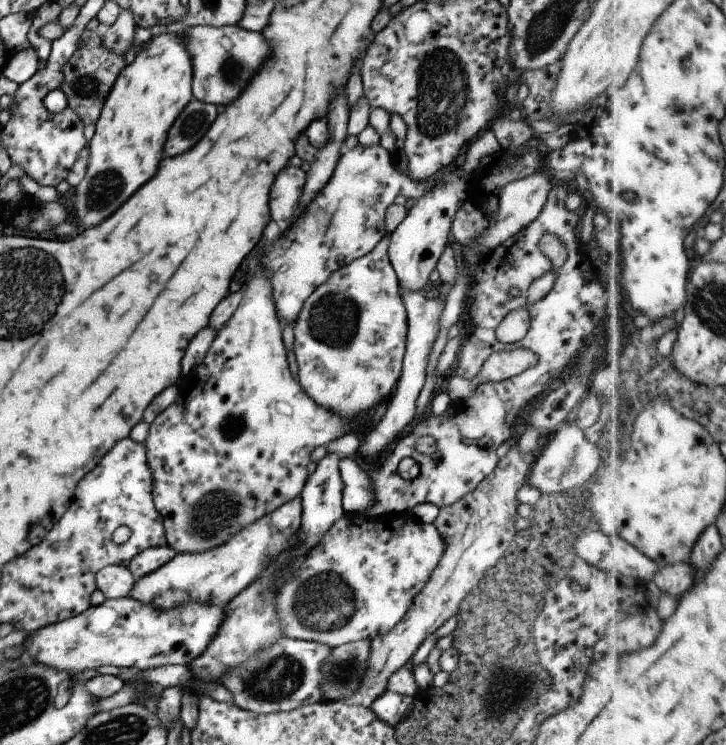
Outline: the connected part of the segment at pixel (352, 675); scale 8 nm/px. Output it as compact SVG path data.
M371 640L343 644L332 649L332 656L322 666L322 696L326 701L342 701L356 692L362 676L368 672Z

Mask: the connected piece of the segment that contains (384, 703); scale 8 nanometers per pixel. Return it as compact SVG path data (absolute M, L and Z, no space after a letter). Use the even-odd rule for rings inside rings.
M387 690L374 700L370 708L382 722L394 727L400 720L406 720L410 716L412 704L414 704L413 697Z

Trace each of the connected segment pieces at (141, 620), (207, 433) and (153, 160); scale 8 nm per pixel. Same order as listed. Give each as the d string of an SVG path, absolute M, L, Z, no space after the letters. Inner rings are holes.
M129 596L119 599L106 599L102 604L91 605L78 616L50 624L50 626L36 630L31 636L26 636L26 640L21 644L24 648L22 652L27 652L38 664L73 672L94 669L104 665L137 669L153 669L168 665L186 666L192 664L198 656L202 656L202 652L208 648L214 634L222 626L224 618L226 618L226 605L188 602L188 604L182 604L178 608L158 610L150 604L136 602Z
M258 267L243 288L242 293L240 306L236 308L232 318L217 332L217 336L212 341L210 350L206 353L202 364L194 370L190 370L181 382L176 402L170 404L164 412L156 417L152 424L149 424L149 435L145 445L148 464L153 476L152 500L154 501L154 508L160 512L160 516L164 520L166 547L172 548L177 553L200 554L212 550L212 548L218 548L218 546L226 544L232 536L236 536L248 524L254 524L256 520L274 512L279 506L286 504L289 500L294 500L296 496L301 494L310 475L307 466L310 464L312 452L316 448L320 448L322 444L328 444L342 435L352 432L359 433L360 427L363 425L368 427L374 412L373 409L368 415L358 416L358 420L346 420L346 418L338 416L336 412L330 412L330 410L314 404L314 400L296 382L296 378L292 376L288 367L287 352L282 341L284 325L276 316L276 304L274 304L274 298L272 298L272 286L270 286L266 270L260 270Z
M166 32L153 36L143 43L131 60L122 68L114 86L111 88L95 124L95 133L88 147L88 168L86 176L77 187L71 189L67 199L71 220L84 228L94 228L104 218L114 214L140 186L144 186L158 170L162 160L162 150L166 142L166 130L174 124L180 112L192 100L193 70L192 58L186 50L183 36Z

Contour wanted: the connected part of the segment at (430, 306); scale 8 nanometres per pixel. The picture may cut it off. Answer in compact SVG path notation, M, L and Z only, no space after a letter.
M440 281L439 284L438 295L433 298L425 296L425 292L403 294L407 312L407 347L403 356L401 375L392 395L386 401L387 408L384 416L374 428L370 429L370 433L366 436L364 444L358 452L358 457L362 459L367 459L368 454L372 454L372 457L376 456L382 448L392 444L394 440L397 441L402 436L401 432L404 432L404 428L412 423L416 416L416 400L426 379L429 357L440 331L440 320L445 310L448 294L454 287L454 283L444 284Z

